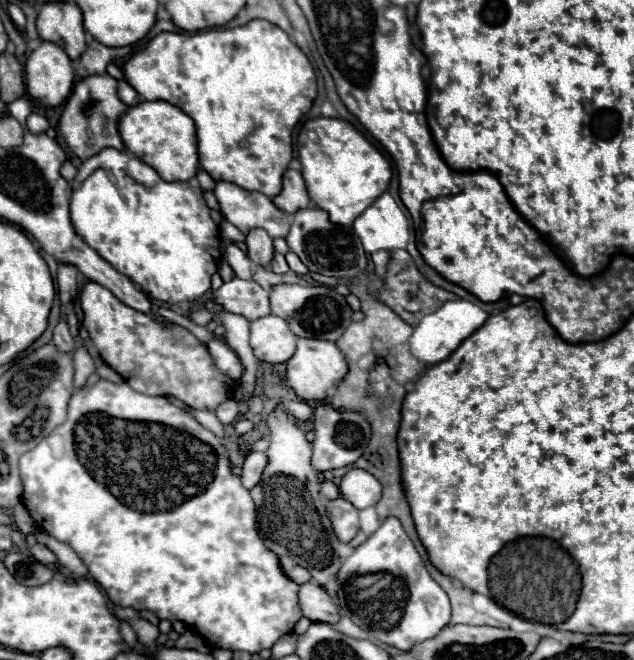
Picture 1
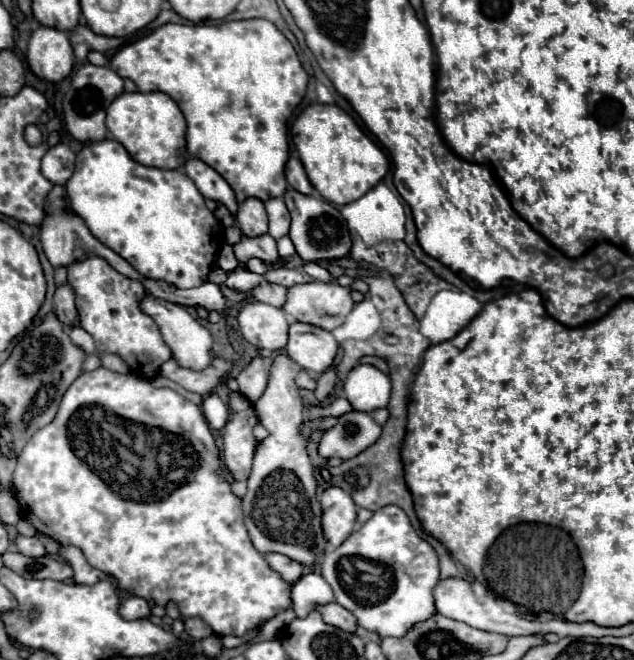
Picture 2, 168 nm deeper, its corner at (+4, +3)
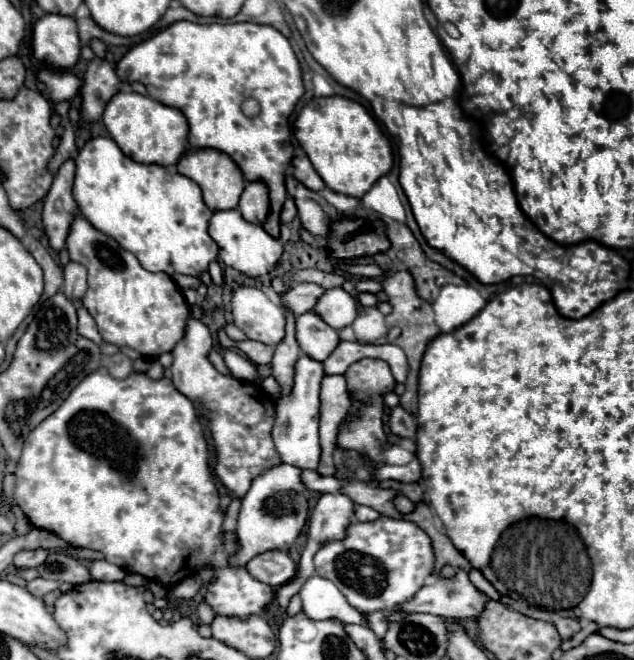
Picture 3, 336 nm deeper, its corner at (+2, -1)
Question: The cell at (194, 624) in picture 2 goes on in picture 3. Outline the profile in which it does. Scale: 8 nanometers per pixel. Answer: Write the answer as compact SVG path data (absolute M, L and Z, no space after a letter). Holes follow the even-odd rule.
M203 599L201 603L199 603L199 607L197 607L197 621L201 621L201 623L211 623L213 621L213 617L215 617L215 613L213 613L213 609L209 607L209 603Z

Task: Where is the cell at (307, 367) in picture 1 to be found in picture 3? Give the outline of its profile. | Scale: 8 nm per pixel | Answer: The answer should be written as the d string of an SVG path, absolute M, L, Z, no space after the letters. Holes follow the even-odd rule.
M307 311L297 317L297 341L303 353L317 361L325 361L337 347L339 335L317 313Z

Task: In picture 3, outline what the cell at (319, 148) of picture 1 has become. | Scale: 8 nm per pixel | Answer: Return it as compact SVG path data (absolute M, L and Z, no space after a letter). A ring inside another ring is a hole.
M341 95L311 99L295 119L295 137L325 185L343 195L363 197L393 165L391 143L375 117L361 103Z

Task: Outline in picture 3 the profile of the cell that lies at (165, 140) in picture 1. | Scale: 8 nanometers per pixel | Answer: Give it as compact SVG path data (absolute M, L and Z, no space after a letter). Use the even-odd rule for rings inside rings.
M119 91L105 107L103 123L117 145L125 155L135 159L137 163L157 163L157 165L173 165L185 153L187 145L187 119L175 107L167 107L151 97L139 95L135 91Z

